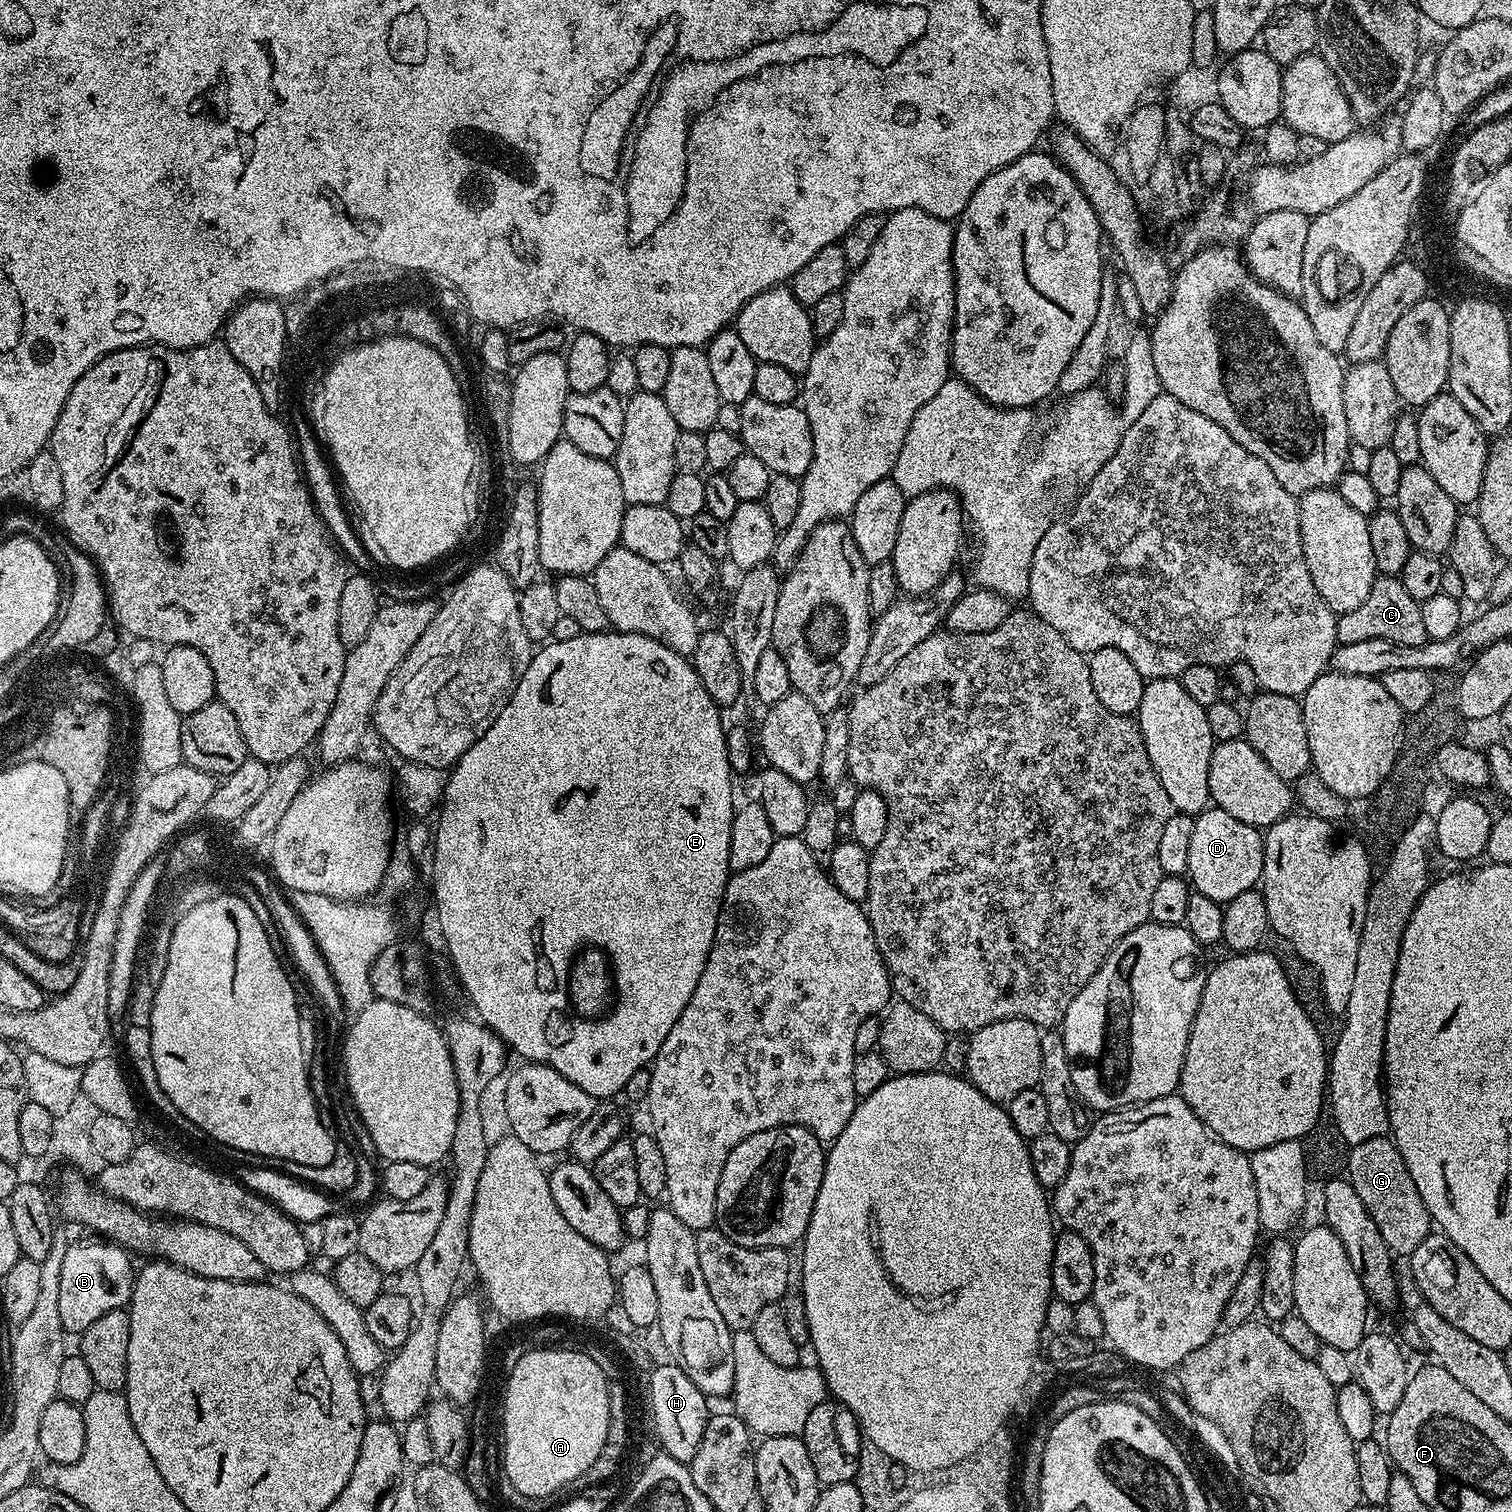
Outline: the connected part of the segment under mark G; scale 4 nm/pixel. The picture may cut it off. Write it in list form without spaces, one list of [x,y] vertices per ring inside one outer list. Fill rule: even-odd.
[[[1379,1136],[1378,1138],[1370,1138],[1370,1142],[1362,1142],[1361,1144],[1351,1145],[1348,1149],[1348,1167],[1346,1169],[1346,1178],[1354,1186],[1354,1190],[1358,1190],[1358,1198],[1362,1198],[1362,1206],[1366,1206],[1366,1210],[1370,1214],[1370,1218],[1374,1218],[1374,1226],[1378,1226],[1378,1234],[1382,1234],[1383,1240],[1386,1241],[1388,1249],[1397,1257],[1411,1257],[1414,1250],[1418,1250],[1420,1243],[1427,1238],[1433,1231],[1432,1215],[1426,1210],[1426,1202],[1422,1202],[1422,1194],[1418,1194],[1418,1186],[1414,1186],[1414,1178],[1410,1178],[1410,1170],[1406,1170],[1406,1162],[1402,1162],[1402,1154],[1397,1150],[1395,1144],[1392,1143],[1388,1136]]]

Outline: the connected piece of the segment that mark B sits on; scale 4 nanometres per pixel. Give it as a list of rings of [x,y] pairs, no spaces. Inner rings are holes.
[[[73,1239],[62,1257],[58,1311],[62,1317],[64,1331],[68,1334],[84,1332],[93,1322],[98,1322],[102,1314],[110,1314],[110,1310],[124,1308],[132,1298],[133,1257],[120,1245],[107,1239],[92,1239],[96,1240]]]

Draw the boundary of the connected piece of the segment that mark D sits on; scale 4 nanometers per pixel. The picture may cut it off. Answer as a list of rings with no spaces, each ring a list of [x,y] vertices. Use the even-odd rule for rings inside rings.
[[[1209,806],[1194,819],[1194,835],[1190,837],[1190,862],[1187,879],[1195,891],[1227,902],[1246,890],[1256,888],[1264,875],[1264,837],[1261,829],[1238,822],[1226,810]]]

